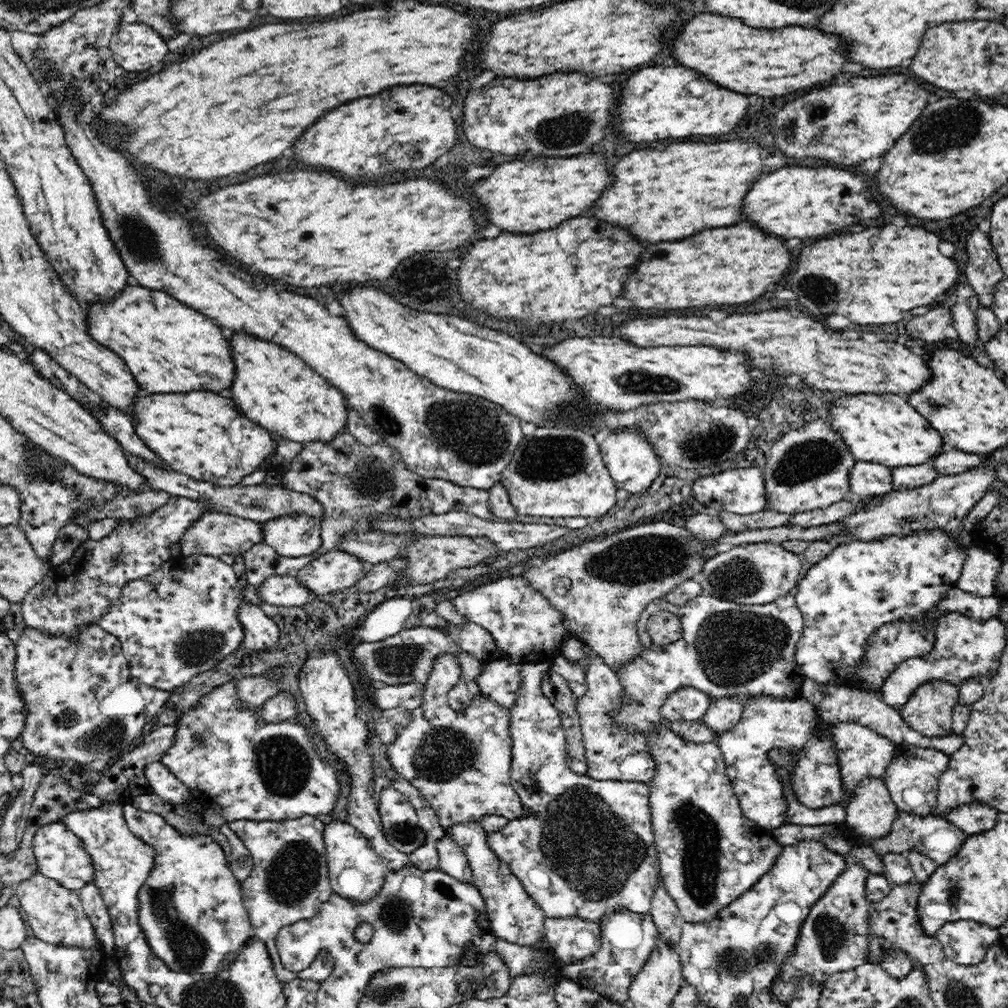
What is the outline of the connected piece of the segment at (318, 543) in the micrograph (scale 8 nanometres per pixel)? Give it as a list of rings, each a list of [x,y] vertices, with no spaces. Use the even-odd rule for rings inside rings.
[[[287,516],[263,523],[269,544],[280,556],[288,558],[309,557],[323,547],[320,521],[310,516]]]

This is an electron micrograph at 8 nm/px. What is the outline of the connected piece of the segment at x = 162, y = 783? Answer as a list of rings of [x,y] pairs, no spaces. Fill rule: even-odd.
[[[162,761],[151,762],[147,764],[146,774],[150,780],[150,789],[154,790],[162,800],[175,805],[189,800],[191,790],[167,764]]]

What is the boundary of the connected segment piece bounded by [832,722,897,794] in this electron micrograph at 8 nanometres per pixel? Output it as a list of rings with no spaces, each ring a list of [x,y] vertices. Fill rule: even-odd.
[[[840,723],[834,725],[834,738],[840,755],[842,767],[842,776],[844,783],[848,787],[848,793],[852,794],[854,788],[860,783],[860,778],[866,773],[871,776],[883,776],[888,762],[892,758],[892,752],[895,750],[896,742],[890,736],[884,736],[882,733],[874,732],[870,728],[854,723]]]

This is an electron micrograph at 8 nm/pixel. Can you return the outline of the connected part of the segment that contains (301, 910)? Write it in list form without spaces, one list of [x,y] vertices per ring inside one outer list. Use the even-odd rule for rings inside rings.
[[[304,814],[284,820],[235,820],[229,825],[254,855],[252,874],[242,883],[244,904],[251,916],[254,936],[260,937],[267,944],[279,979],[284,983],[300,979],[312,982],[315,986],[324,983],[333,975],[333,962],[324,959],[314,962],[306,970],[292,972],[284,968],[277,943],[282,928],[316,916],[335,893],[325,857],[324,822],[320,822],[317,816]]]

